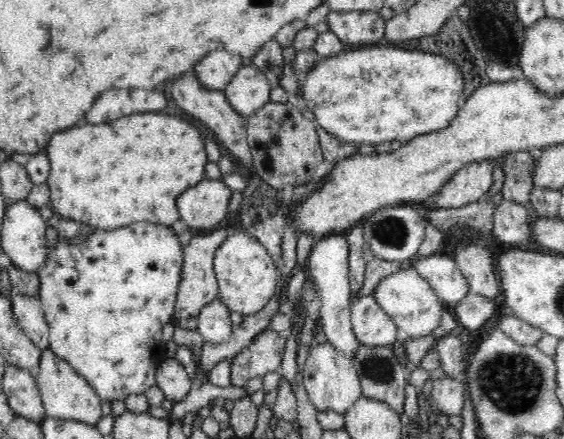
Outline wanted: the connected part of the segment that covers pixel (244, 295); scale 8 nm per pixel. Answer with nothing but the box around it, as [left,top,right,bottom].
[213,231,278,316]

